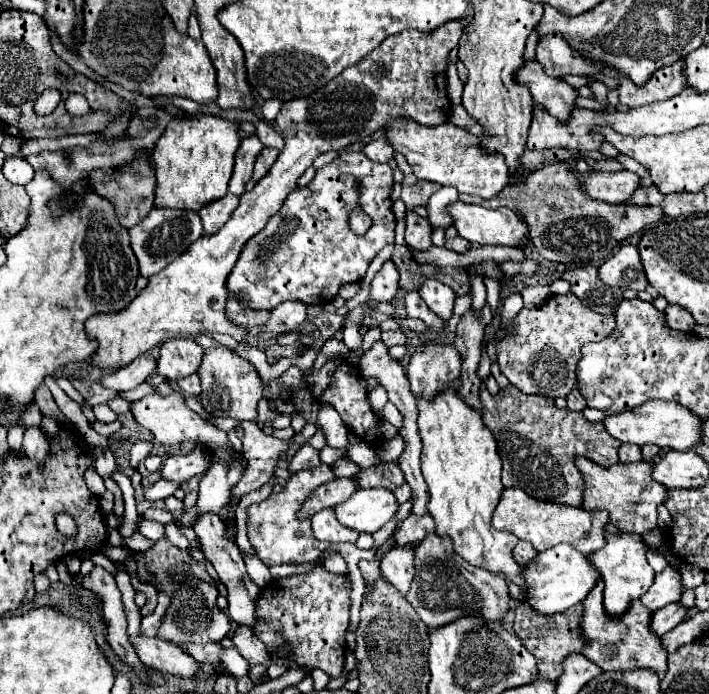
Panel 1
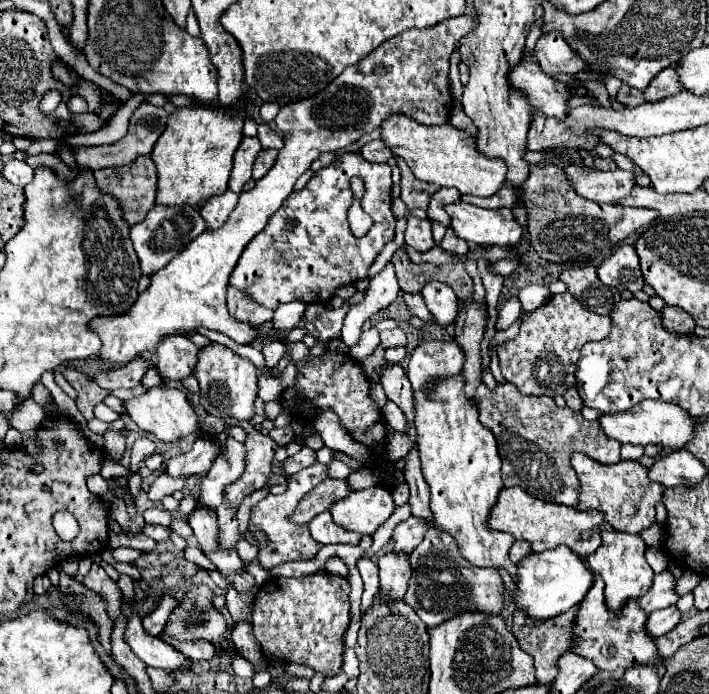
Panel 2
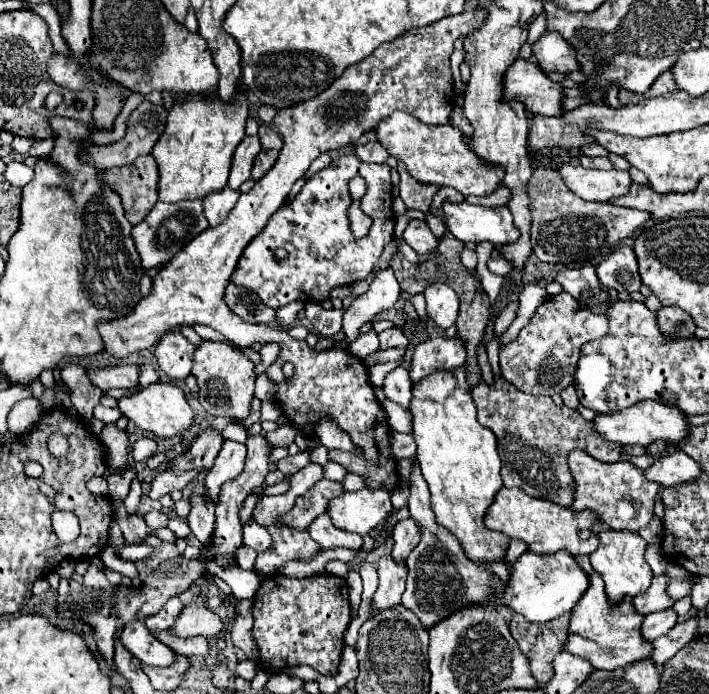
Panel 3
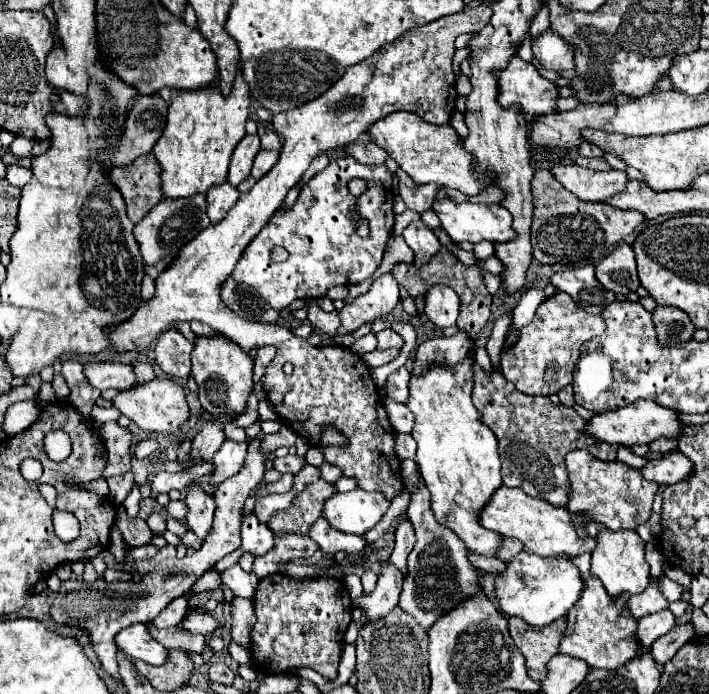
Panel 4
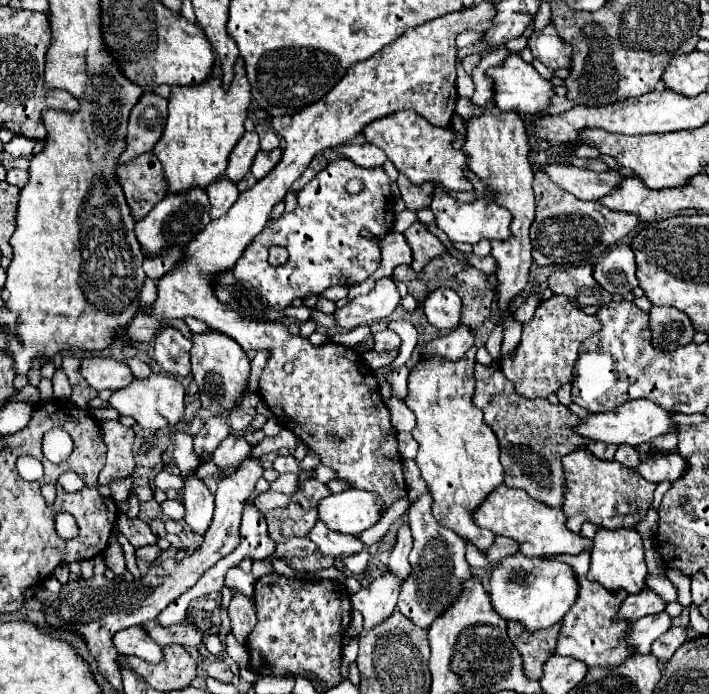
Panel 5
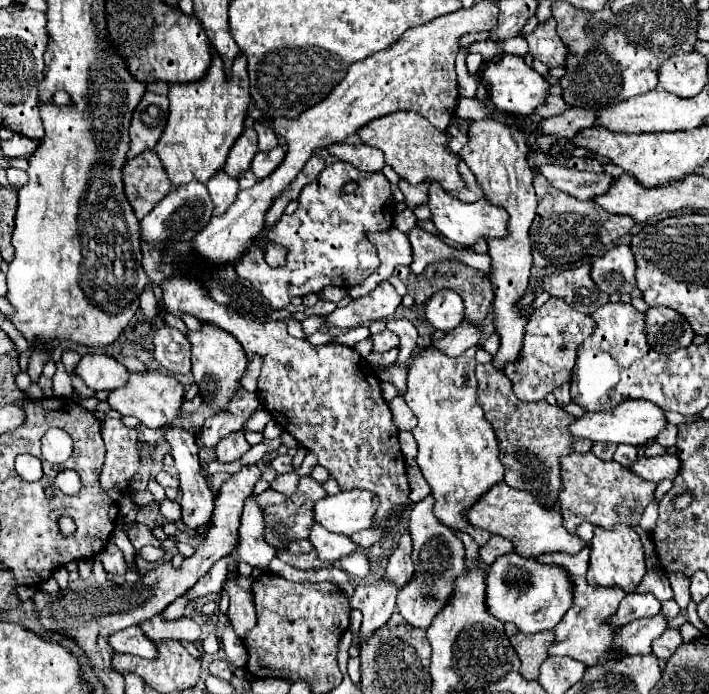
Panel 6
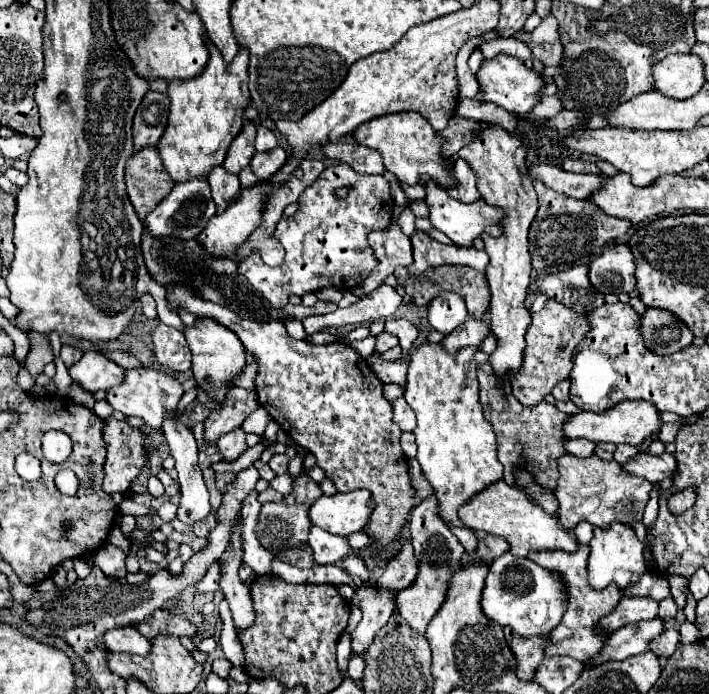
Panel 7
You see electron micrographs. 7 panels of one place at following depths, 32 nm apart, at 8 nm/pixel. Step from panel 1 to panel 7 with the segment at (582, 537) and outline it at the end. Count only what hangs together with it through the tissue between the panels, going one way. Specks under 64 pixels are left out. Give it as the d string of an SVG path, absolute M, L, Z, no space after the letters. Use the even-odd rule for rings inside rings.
M504 480L494 482L492 486L484 488L482 494L476 494L476 498L466 502L458 510L458 518L470 530L482 530L504 538L510 546L508 552L520 558L524 558L530 550L576 550L578 546L576 536L560 526L558 516L546 514L536 502L528 498L528 494L524 494L524 490L512 488Z

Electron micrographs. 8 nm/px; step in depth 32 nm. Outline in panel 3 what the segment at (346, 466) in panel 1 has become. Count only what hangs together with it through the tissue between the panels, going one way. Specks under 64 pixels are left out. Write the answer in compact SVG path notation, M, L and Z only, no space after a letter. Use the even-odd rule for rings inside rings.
M326 462L324 464L324 478L328 480L342 480L346 476L346 470L340 468L340 464L334 464L334 462Z

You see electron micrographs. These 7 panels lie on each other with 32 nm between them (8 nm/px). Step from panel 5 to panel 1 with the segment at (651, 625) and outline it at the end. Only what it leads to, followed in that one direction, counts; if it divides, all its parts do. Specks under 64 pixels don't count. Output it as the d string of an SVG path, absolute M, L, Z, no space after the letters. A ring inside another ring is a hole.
M680 602L668 604L662 610L652 612L652 630L656 630L656 634L662 636L676 624L680 624L684 618L686 618L686 608L682 608Z

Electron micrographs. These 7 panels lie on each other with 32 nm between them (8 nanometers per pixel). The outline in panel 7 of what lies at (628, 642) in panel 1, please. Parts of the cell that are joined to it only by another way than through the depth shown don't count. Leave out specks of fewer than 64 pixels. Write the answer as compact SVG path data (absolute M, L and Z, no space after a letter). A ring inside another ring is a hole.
M578 544L576 552L564 552L564 550L536 552L536 550L532 550L532 554L528 556L538 566L542 566L542 568L552 570L554 574L558 574L562 578L564 588L566 588L566 594L568 594L568 606L566 606L566 612L562 616L562 622L556 626L556 630L552 630L550 642L544 648L544 654L546 656L570 656L570 658L576 658L580 662L588 662L604 646L606 634L600 636L596 632L598 620L602 616L610 614L616 608L616 604L618 604L618 600L622 596L620 596L620 590L616 590L616 588L610 588L608 586L608 588L602 588L602 590L594 590L588 584L588 576L586 576L588 552L590 552L590 546L588 544Z

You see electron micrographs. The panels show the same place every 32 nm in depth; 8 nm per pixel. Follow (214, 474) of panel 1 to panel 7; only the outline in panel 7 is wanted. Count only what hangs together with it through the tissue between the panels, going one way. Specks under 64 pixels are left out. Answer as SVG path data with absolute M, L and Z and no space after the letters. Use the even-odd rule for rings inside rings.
M240 428L240 430L232 430L228 434L222 434L218 438L218 448L222 452L222 458L226 462L232 462L236 460L242 452L246 452L246 432Z

